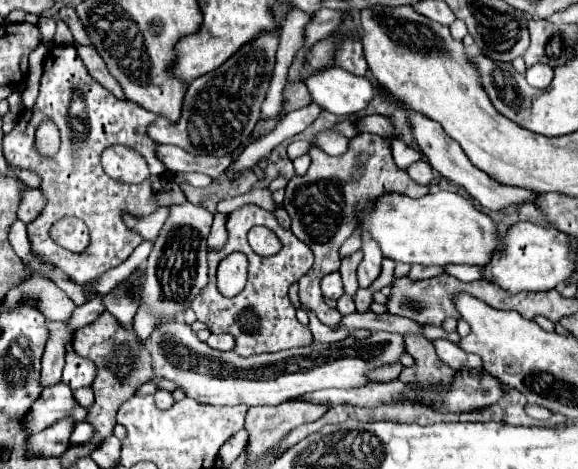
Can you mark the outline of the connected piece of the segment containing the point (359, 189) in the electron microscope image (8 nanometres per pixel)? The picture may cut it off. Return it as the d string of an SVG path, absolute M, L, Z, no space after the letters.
M361 133L349 141L349 149L343 155L323 155L317 147L311 147L311 165L305 177L293 177L285 189L283 207L291 217L291 231L301 239L315 255L315 263L309 273L299 281L299 299L317 313L323 325L335 327L341 313L323 301L321 279L339 269L339 247L353 233L359 223L359 215L371 207L383 193L401 193L407 197L423 197L429 187L417 185L407 171L399 169L391 159L391 139L379 139L371 133Z

